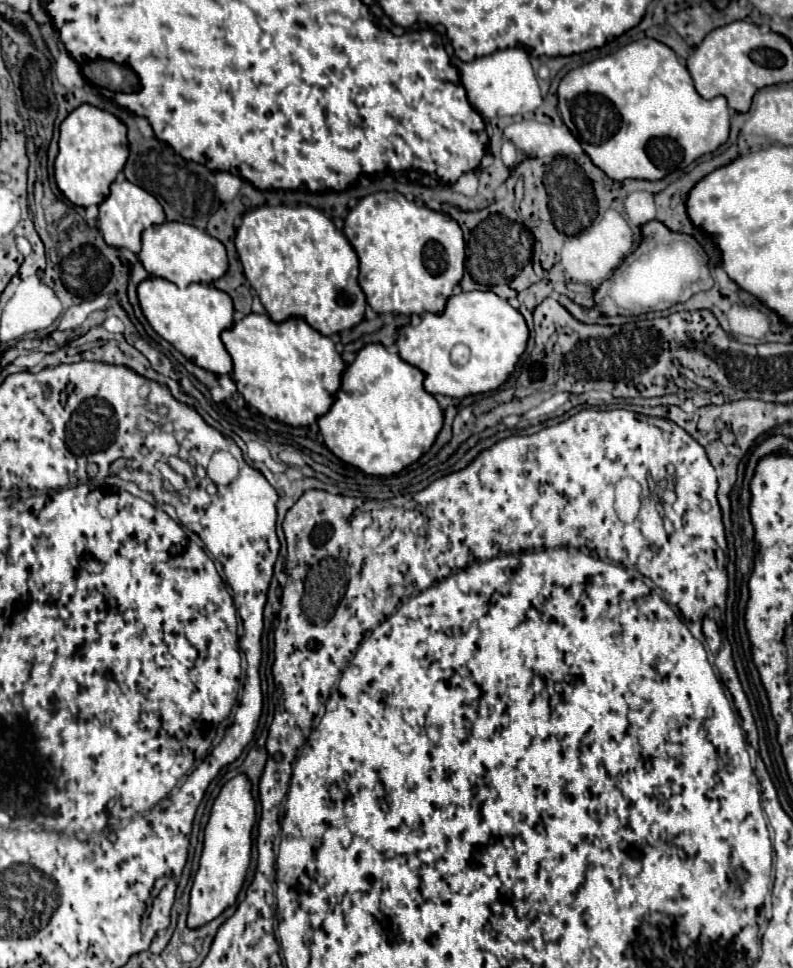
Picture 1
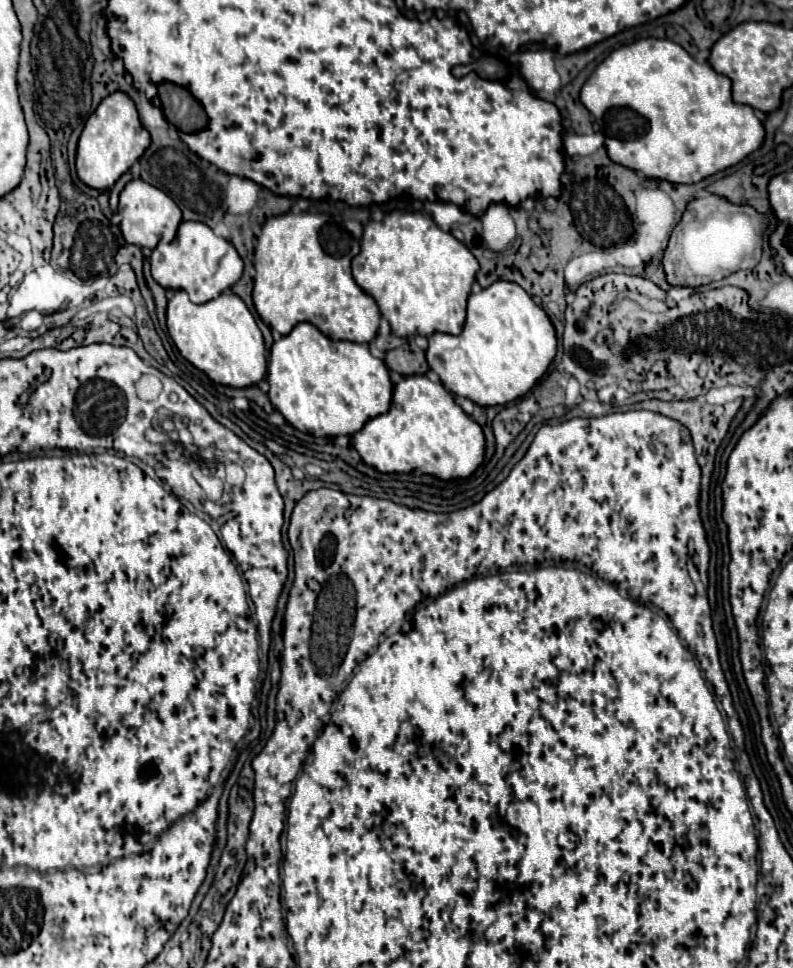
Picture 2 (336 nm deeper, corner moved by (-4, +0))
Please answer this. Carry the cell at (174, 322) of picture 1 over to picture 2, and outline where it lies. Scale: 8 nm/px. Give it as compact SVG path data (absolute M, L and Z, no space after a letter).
M175 291L167 307L167 329L181 355L219 385L251 387L267 373L263 335L247 305L235 293L221 293L213 301L195 305L185 291Z

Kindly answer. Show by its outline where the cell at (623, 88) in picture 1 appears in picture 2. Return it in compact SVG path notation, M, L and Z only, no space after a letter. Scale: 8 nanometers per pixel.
M639 39L633 45L615 49L601 65L597 65L593 75L585 81L585 85L581 89L581 101L591 111L595 129L605 135L605 147L607 147L609 159L623 167L629 167L633 171L641 171L647 179L665 179L669 183L699 183L717 171L725 171L725 169L737 165L749 153L757 151L765 139L765 127L763 127L761 119L757 119L755 111L749 105L739 105L731 99L731 79L727 79L725 75L719 75L709 63L697 63L681 45L677 45L669 39Z

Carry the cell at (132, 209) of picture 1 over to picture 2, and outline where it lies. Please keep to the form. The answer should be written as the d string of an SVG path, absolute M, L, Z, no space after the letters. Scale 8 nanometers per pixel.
M133 179L125 185L119 197L119 213L123 217L119 227L125 241L139 247L149 247L149 249L155 249L163 237L165 241L171 241L181 223L181 209L175 205L175 201L167 197L161 189L145 183L143 179Z

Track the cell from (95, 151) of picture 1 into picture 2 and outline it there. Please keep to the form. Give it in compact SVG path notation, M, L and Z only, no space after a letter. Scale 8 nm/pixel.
M115 91L99 103L95 113L85 123L75 159L77 175L85 185L93 189L111 189L115 181L125 171L129 171L133 161L137 161L145 153L149 143L151 135L141 125L133 99L123 91Z

